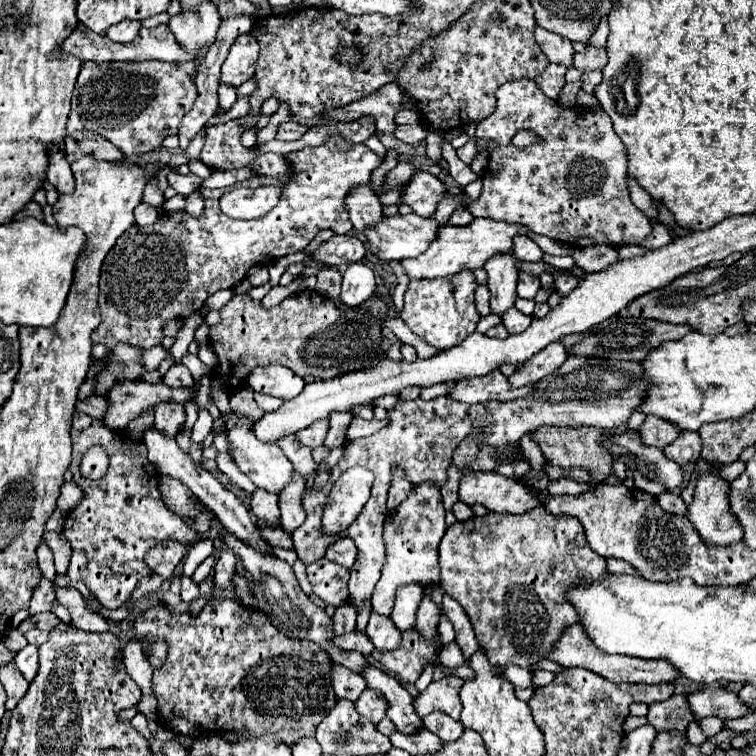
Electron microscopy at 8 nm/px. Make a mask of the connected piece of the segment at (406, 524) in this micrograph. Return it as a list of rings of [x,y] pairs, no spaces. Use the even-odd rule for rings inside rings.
[[[419,483],[417,487],[411,489],[409,497],[397,507],[397,513],[387,517],[385,521],[385,547],[387,547],[387,561],[383,565],[381,579],[375,587],[375,593],[371,597],[373,609],[379,615],[389,615],[393,609],[393,599],[395,591],[401,585],[417,583],[417,585],[431,585],[439,583],[439,557],[437,557],[437,547],[447,531],[445,523],[445,507],[443,507],[443,497],[441,497],[441,487],[427,483]]]

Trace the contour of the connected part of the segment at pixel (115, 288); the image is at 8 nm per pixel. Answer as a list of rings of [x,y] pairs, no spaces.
[[[329,137],[319,147],[307,147],[301,151],[291,151],[285,155],[285,161],[291,165],[291,177],[287,181],[279,181],[275,177],[255,177],[247,179],[235,187],[261,187],[261,185],[277,185],[281,187],[279,203],[263,217],[251,221],[239,221],[227,217],[219,209],[219,197],[229,189],[199,189],[205,199],[205,211],[199,217],[189,215],[185,209],[175,213],[163,213],[155,225],[139,227],[133,225],[127,229],[113,249],[107,253],[101,267],[99,281],[99,309],[101,309],[101,325],[91,333],[93,343],[101,343],[113,349],[119,343],[129,343],[133,347],[149,349],[153,345],[161,345],[163,341],[163,323],[169,319],[185,319],[191,313],[199,311],[207,297],[219,289],[231,289],[239,285],[247,271],[257,263],[269,263],[289,253],[303,251],[321,229],[333,229],[339,235],[345,235],[353,229],[347,209],[345,197],[355,185],[369,185],[371,173],[383,163],[379,155],[375,155],[365,143],[351,145],[343,141],[343,137]]]

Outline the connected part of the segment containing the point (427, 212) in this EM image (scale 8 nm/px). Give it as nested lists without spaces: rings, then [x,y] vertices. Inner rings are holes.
[[[417,171],[411,177],[411,181],[403,187],[401,201],[407,203],[417,215],[431,217],[443,193],[445,193],[445,187],[435,175],[427,171]]]

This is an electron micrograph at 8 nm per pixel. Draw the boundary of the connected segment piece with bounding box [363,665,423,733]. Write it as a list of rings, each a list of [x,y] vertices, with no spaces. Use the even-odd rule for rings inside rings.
[[[373,665],[363,671],[363,677],[367,681],[367,687],[371,687],[387,699],[387,717],[397,725],[401,733],[417,733],[419,729],[423,729],[423,719],[413,709],[413,697],[395,677],[379,671]]]

